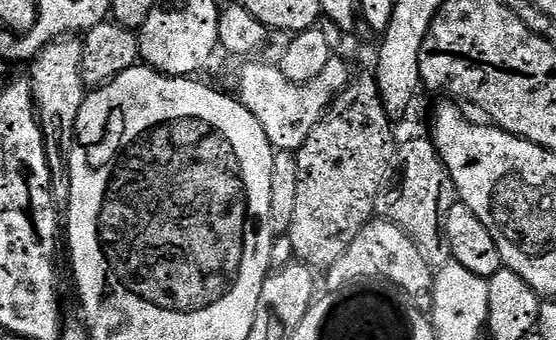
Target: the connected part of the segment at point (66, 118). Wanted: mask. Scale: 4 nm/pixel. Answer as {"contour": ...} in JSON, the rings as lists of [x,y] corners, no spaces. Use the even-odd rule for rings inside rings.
{"contour":[[[61,37],[47,43],[43,49],[31,60],[32,75],[30,82],[32,85],[32,99],[36,103],[36,115],[40,119],[40,128],[44,131],[44,144],[47,147],[48,164],[52,173],[52,192],[57,208],[67,208],[70,197],[70,173],[68,172],[68,153],[74,142],[74,132],[78,113],[84,104],[86,88],[82,81],[82,49],[84,40],[80,37]]]}

